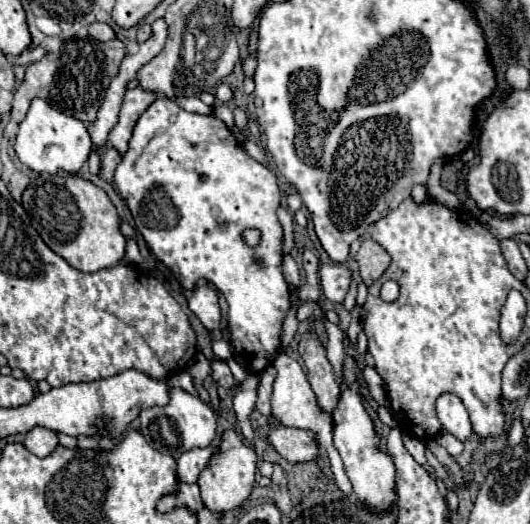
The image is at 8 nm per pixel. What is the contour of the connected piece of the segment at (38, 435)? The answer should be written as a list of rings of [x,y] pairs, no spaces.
[[[33,427],[27,435],[25,435],[25,441],[23,445],[27,447],[27,451],[31,451],[33,455],[37,457],[45,457],[53,451],[53,447],[57,447],[57,435],[49,429],[43,429],[43,427]]]

